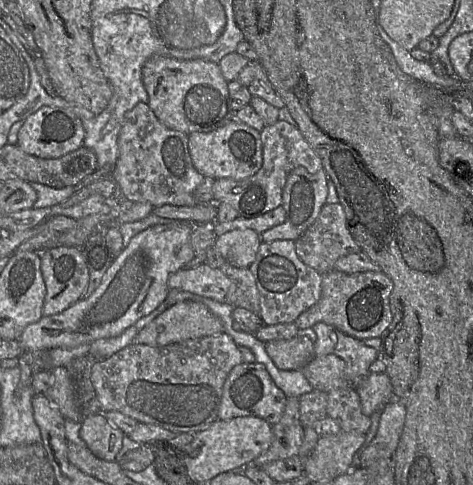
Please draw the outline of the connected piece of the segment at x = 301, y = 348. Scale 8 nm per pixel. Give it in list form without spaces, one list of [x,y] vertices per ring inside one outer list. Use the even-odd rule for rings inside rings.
[[[306,336],[265,343],[265,349],[280,370],[302,370],[314,357],[314,343]]]

